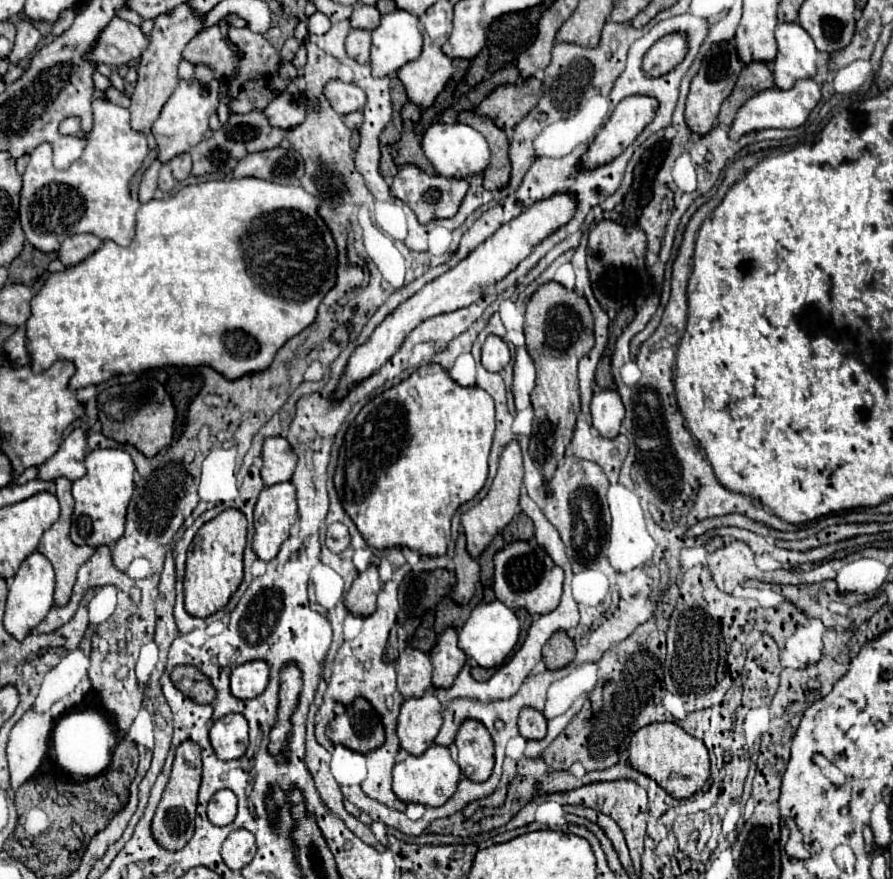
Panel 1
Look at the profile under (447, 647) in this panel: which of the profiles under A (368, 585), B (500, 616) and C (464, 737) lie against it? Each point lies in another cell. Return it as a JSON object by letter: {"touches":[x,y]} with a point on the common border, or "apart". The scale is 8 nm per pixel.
{"A":"apart","B":{"touches":[459,646]},"C":"apart"}

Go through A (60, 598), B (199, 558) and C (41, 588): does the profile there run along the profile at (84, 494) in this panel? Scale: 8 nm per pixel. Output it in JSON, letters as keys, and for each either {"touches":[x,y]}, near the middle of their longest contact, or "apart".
{"A":{"touches":[70,522]},"B":"apart","C":"apart"}

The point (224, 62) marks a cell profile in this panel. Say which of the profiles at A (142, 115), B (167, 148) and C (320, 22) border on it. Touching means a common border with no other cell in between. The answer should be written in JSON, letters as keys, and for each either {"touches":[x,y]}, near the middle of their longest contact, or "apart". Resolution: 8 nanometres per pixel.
{"A":{"touches":[189,41]},"B":{"touches":[211,69]},"C":"apart"}

